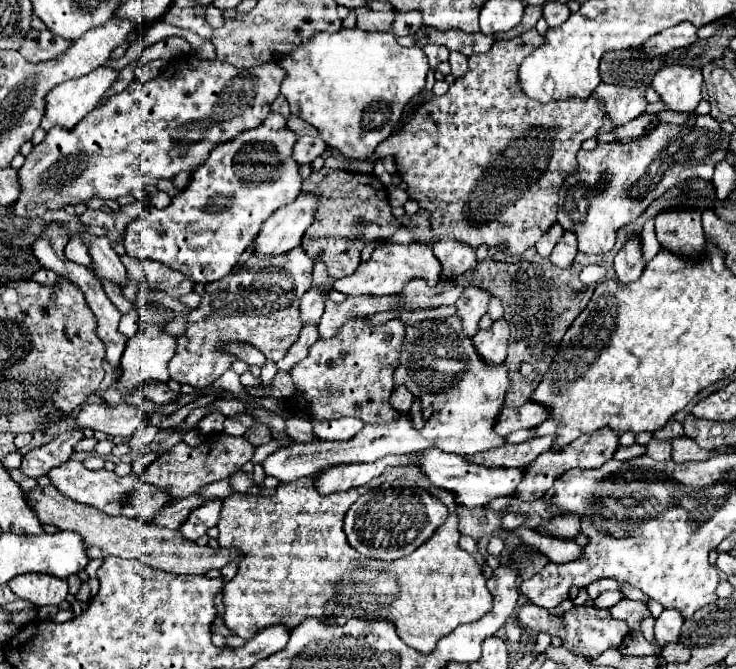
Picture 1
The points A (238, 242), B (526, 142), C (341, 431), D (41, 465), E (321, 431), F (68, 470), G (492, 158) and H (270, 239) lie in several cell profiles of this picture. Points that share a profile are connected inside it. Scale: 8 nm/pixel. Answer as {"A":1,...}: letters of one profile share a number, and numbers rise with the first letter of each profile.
{"A":1,"B":2,"C":3,"D":4,"E":3,"F":5,"G":2,"H":6}

